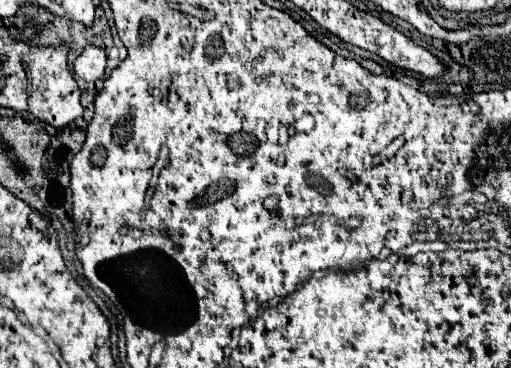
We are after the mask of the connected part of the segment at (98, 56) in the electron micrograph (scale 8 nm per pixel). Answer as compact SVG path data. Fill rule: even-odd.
M86 46L84 52L74 62L76 76L80 76L90 84L104 78L104 68L106 68L106 54L98 46Z

